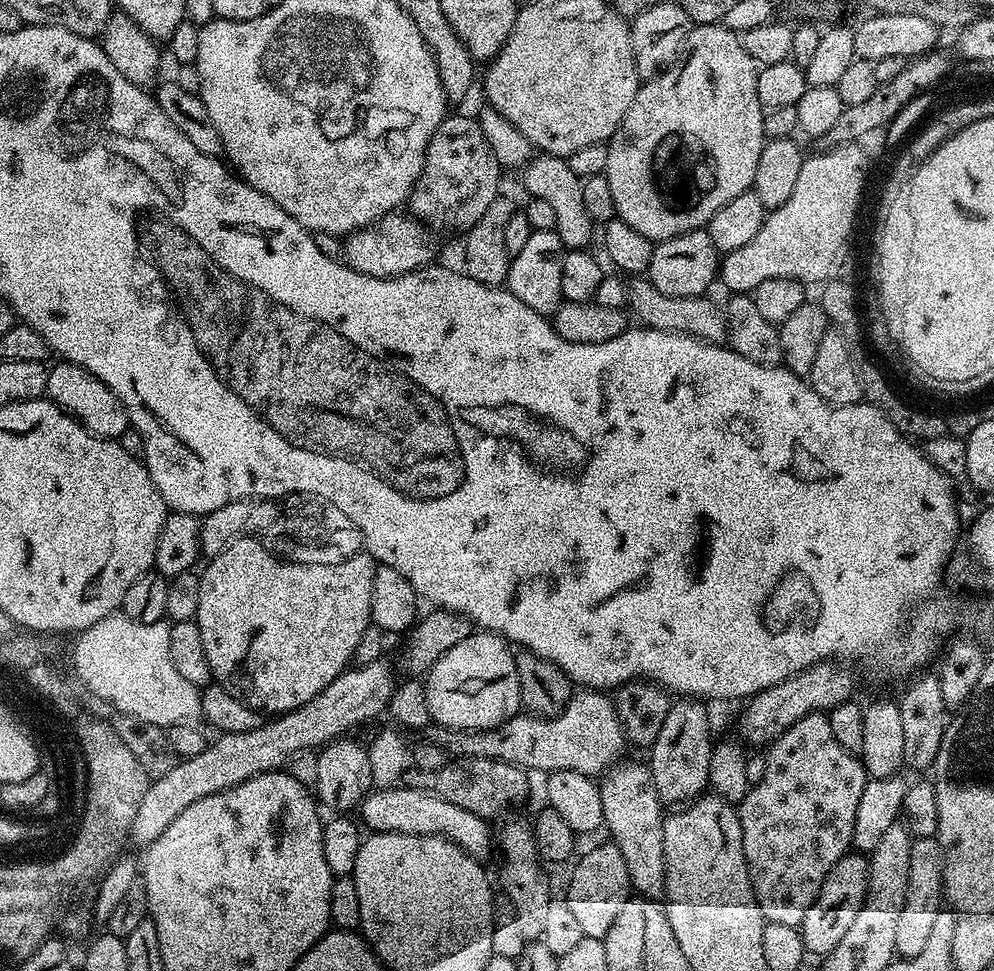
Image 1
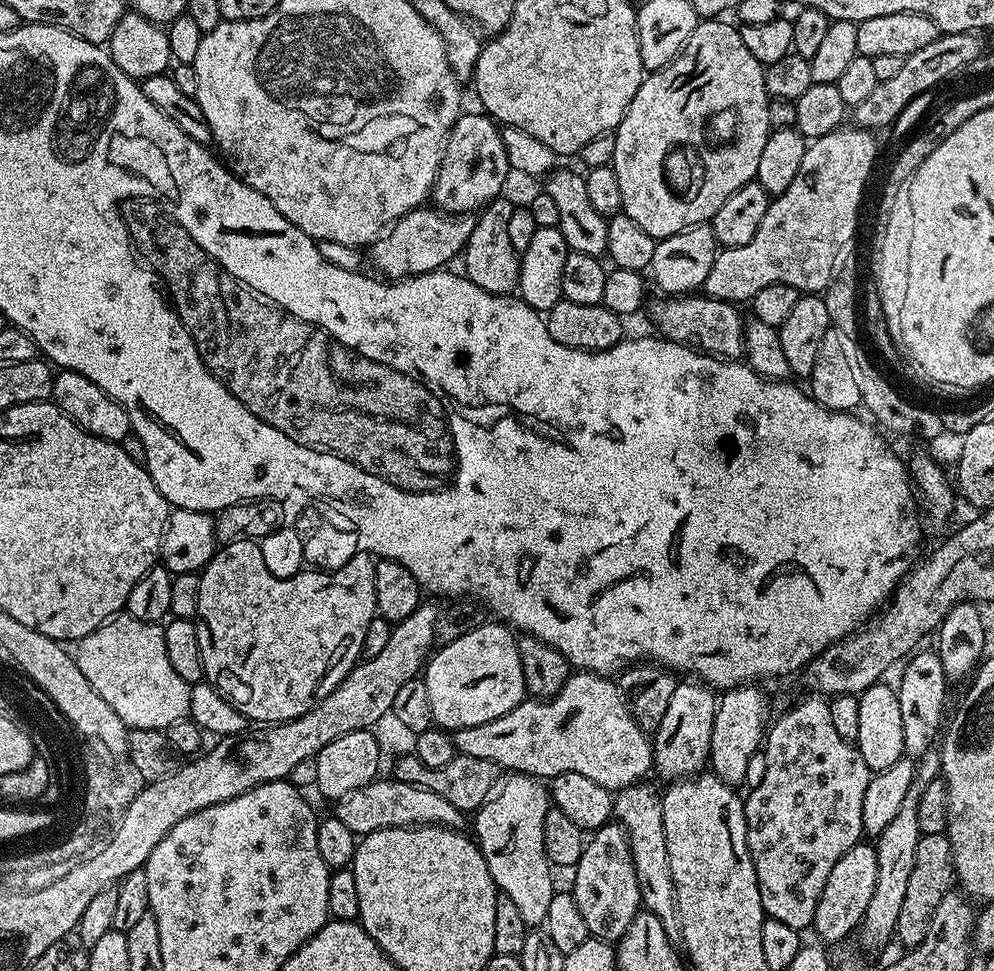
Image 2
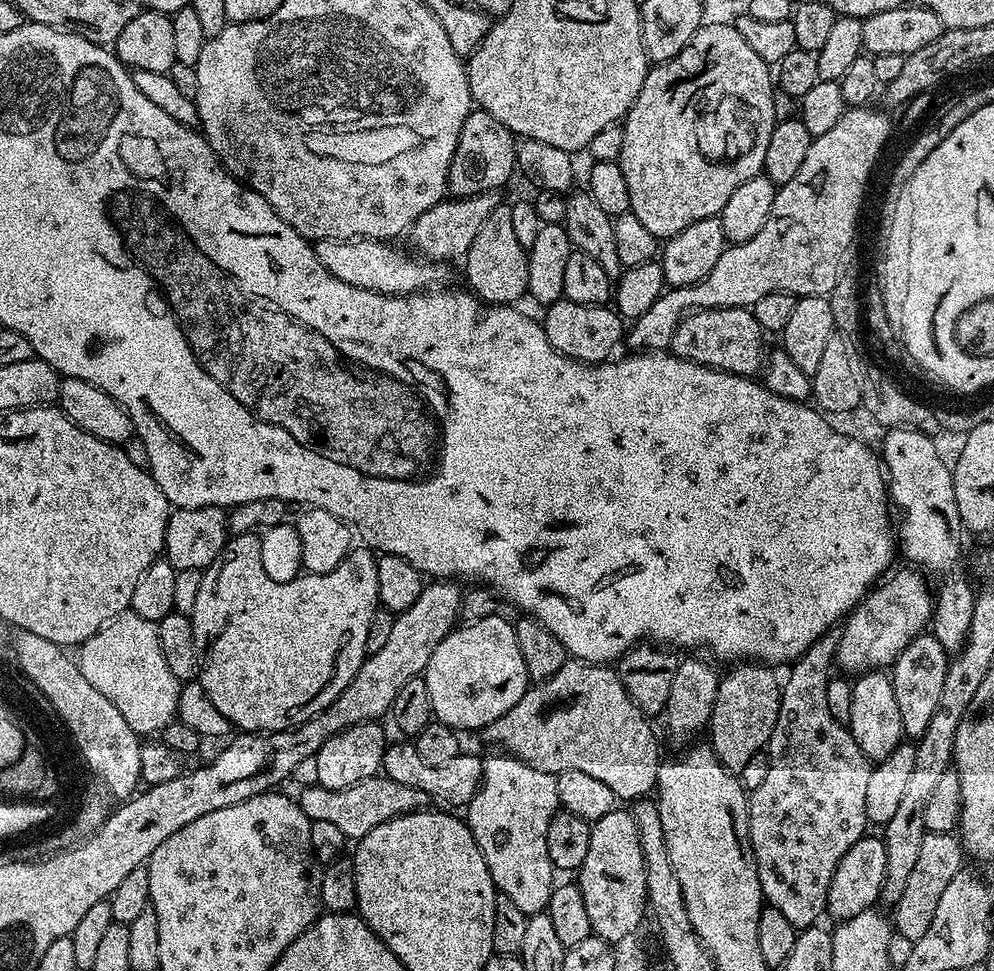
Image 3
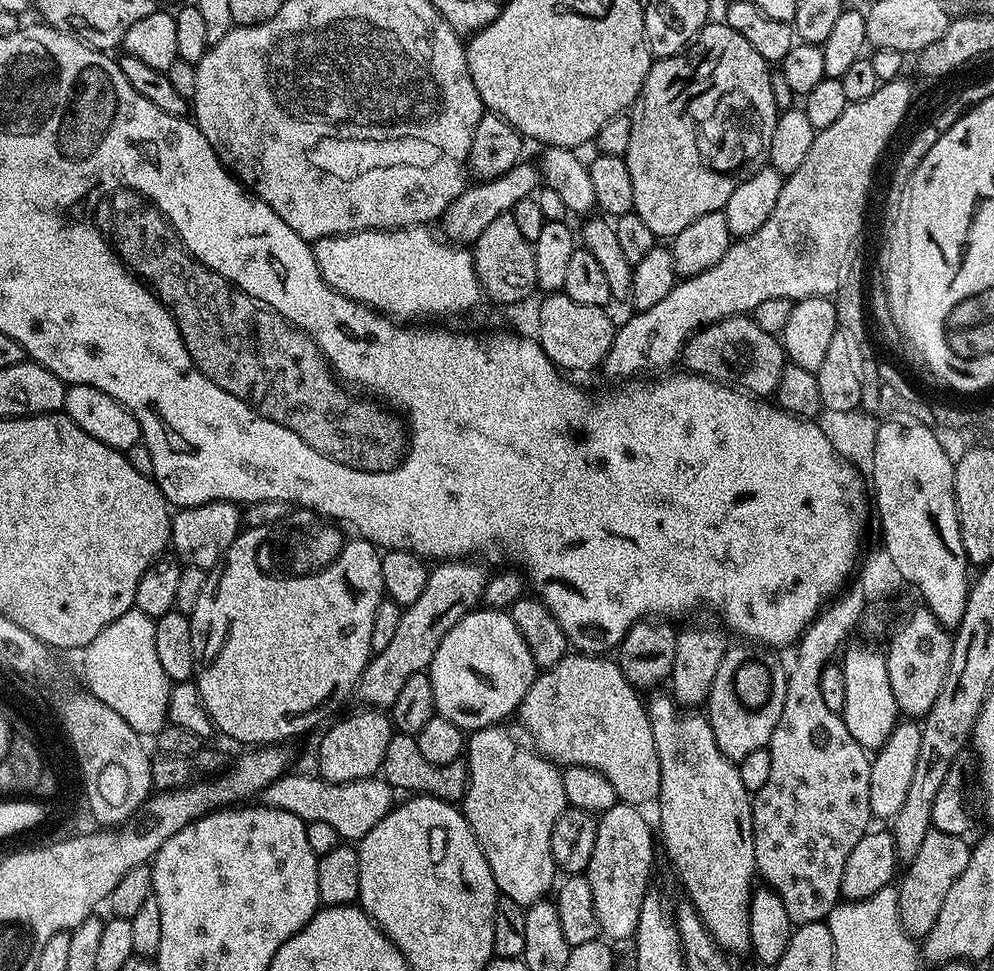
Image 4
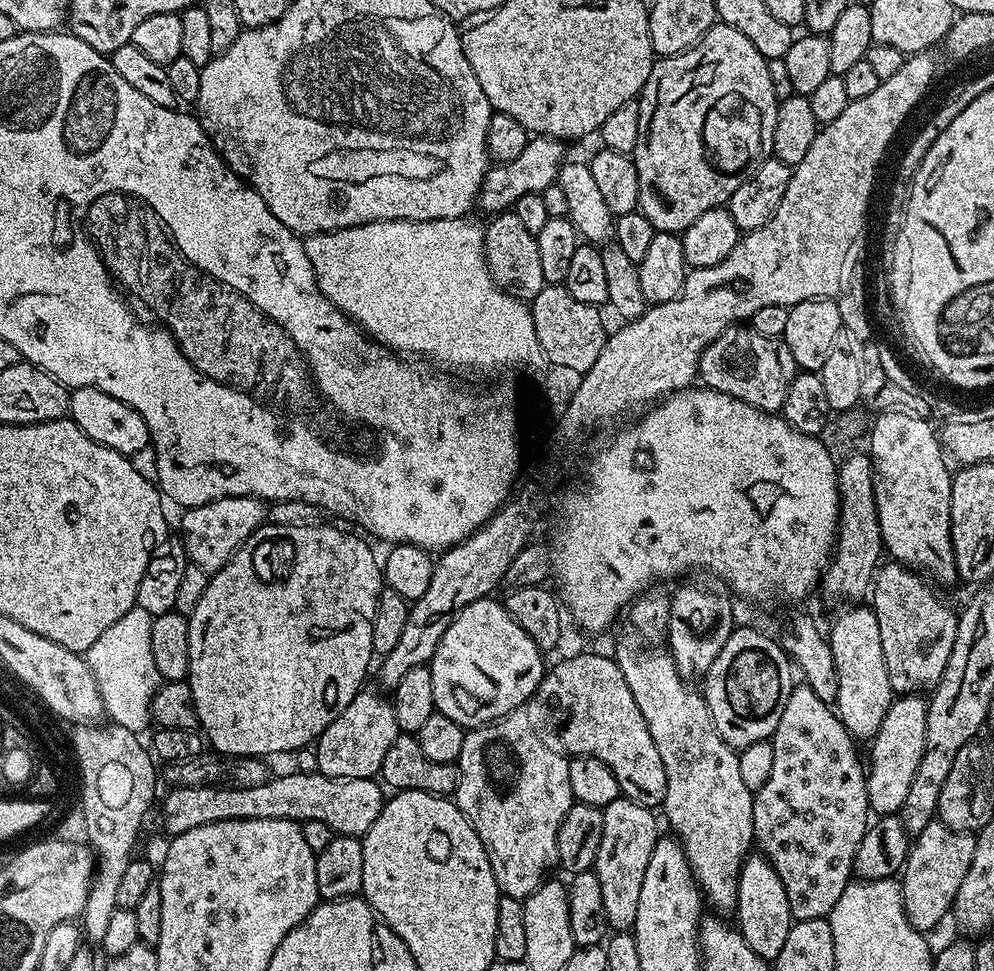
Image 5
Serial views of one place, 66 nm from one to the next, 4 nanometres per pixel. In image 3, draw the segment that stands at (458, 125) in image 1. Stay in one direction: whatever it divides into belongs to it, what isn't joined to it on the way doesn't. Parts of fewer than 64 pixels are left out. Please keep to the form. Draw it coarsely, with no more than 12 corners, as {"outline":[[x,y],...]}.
{"outline":[[473,110],[448,175],[453,197],[503,189],[517,137]]}

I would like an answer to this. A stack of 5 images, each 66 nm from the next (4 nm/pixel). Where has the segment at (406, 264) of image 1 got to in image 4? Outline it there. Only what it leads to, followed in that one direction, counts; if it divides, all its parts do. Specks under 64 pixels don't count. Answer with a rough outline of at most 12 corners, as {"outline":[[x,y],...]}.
{"outline":[[535,163],[473,183],[443,214],[443,235],[472,246],[494,218],[533,195]]}

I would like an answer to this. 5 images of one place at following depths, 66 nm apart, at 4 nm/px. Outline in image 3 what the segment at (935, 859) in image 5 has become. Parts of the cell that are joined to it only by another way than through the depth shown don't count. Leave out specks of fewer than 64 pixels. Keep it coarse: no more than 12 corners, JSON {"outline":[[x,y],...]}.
{"outline":[[925,832],[890,912],[905,942],[923,938],[966,860],[959,835]]}

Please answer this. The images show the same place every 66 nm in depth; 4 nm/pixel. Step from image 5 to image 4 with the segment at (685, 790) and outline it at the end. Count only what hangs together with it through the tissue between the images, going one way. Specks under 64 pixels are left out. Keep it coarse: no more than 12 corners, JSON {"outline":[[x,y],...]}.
{"outline":[[646,704],[658,836],[725,952],[747,953],[752,796],[707,715]]}

